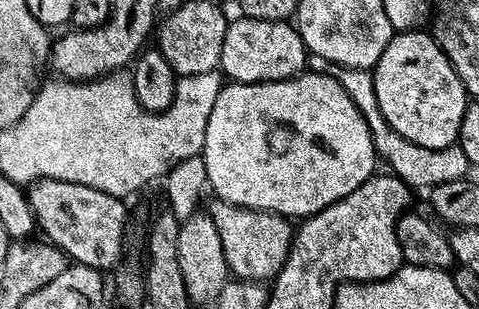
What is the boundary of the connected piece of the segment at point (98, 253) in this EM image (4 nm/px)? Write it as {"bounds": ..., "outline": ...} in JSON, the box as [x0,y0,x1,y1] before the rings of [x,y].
{"bounds":[26,178,126,271],"outline":[[[41,178],[38,182],[29,183],[26,195],[28,204],[34,213],[34,221],[39,231],[43,230],[45,241],[58,246],[66,253],[67,259],[77,265],[90,266],[93,270],[113,271],[122,258],[122,249],[126,246],[126,205],[123,199],[84,184],[72,184],[68,180]]]}

